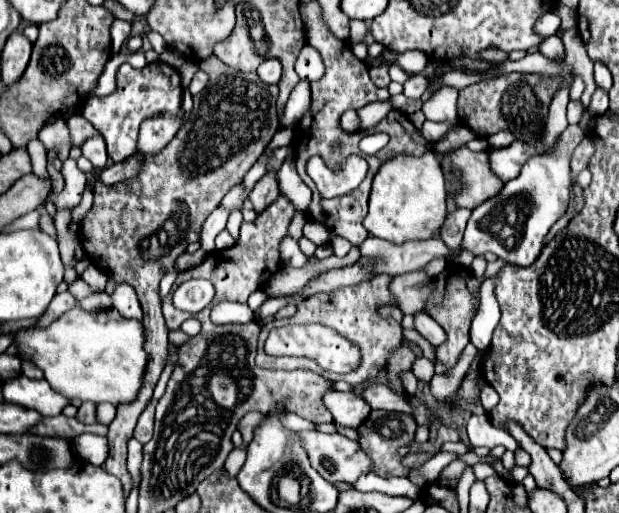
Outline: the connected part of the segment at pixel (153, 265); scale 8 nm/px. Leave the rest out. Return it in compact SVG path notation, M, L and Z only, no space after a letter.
M214 55L200 61L200 69L210 75L210 81L208 87L194 97L188 123L180 127L162 153L146 155L144 169L128 183L104 185L96 173L94 205L80 225L80 243L86 257L108 275L106 293L112 295L116 283L128 283L134 287L144 311L144 351L148 353L148 363L142 389L134 401L118 405L106 435L110 455L108 461L104 461L104 471L116 475L124 483L126 493L130 493L132 487L126 471L126 445L140 413L152 397L168 355L168 327L158 297L160 279L174 271L174 261L186 251L188 243L198 241L204 219L220 205L230 187L244 179L280 127L276 85L264 83L256 73L236 71Z

